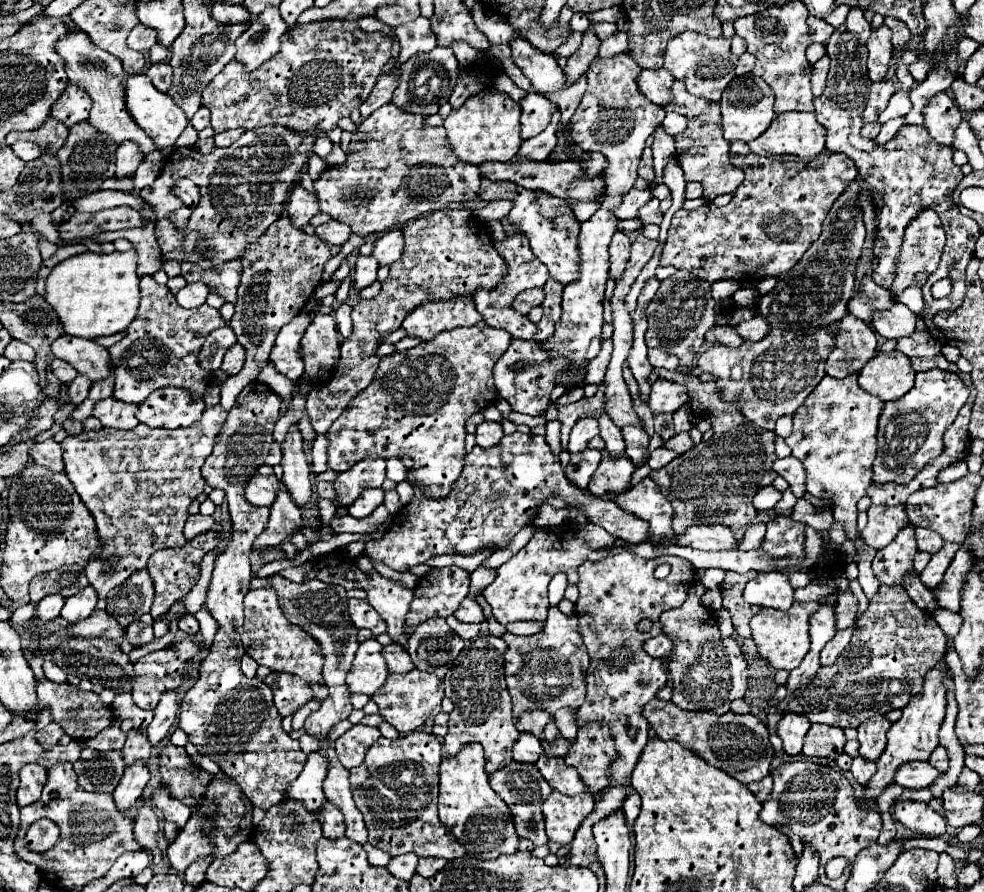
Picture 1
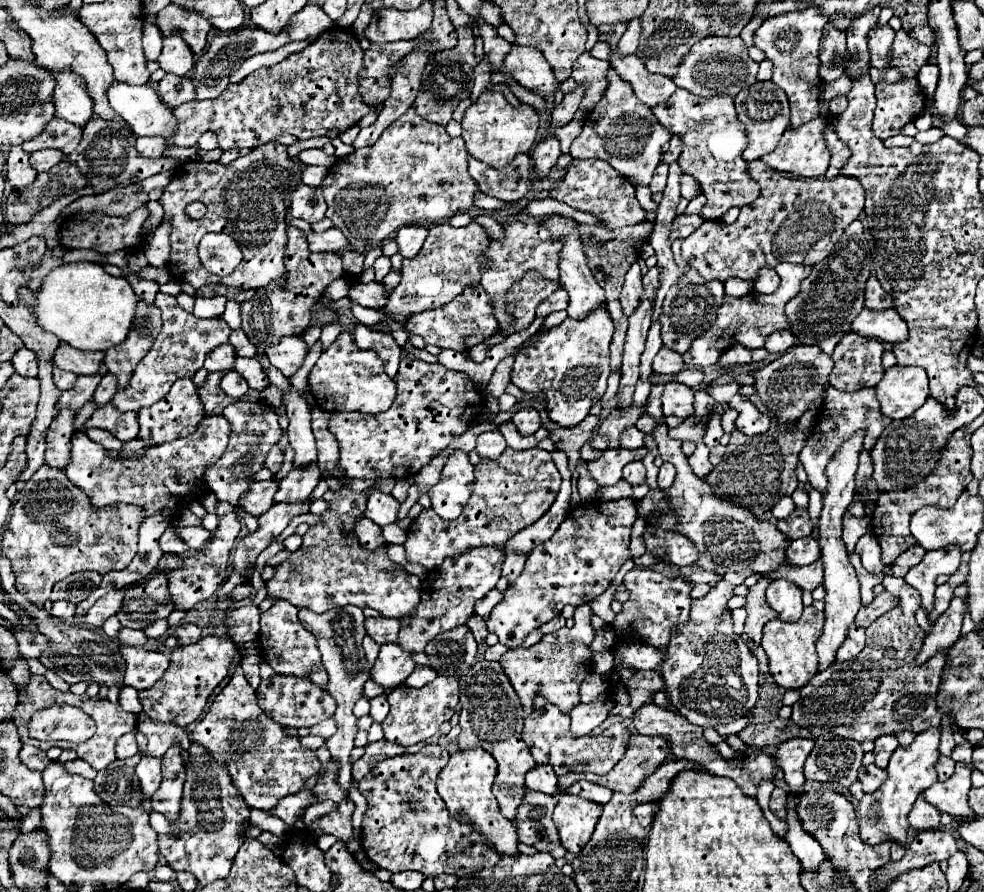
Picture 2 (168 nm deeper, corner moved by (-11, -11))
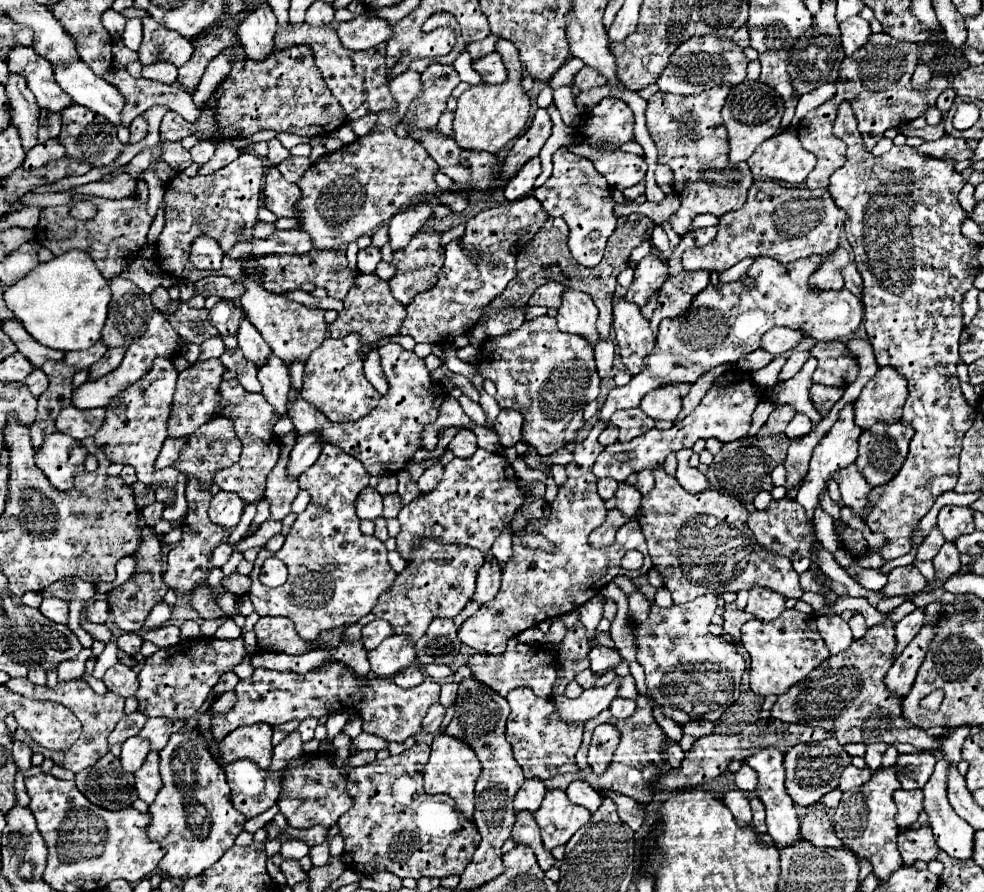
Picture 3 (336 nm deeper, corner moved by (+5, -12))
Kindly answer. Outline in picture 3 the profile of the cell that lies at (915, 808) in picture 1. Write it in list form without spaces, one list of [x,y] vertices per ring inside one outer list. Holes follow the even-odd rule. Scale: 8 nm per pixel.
[[[896,790],[894,802],[898,806],[896,824],[900,828],[908,828],[918,820],[918,814],[922,812],[922,790]]]

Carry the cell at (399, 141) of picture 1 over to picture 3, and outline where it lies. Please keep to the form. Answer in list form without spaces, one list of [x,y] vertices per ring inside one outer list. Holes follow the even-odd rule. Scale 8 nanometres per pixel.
[[[406,70],[400,76],[392,78],[390,92],[398,100],[398,110],[380,112],[378,114],[378,120],[380,120],[378,130],[374,130],[372,134],[368,134],[364,138],[358,138],[352,144],[342,146],[340,150],[336,150],[332,154],[324,154],[296,182],[298,188],[302,190],[300,204],[296,204],[296,210],[300,212],[298,220],[302,222],[300,230],[308,232],[314,248],[318,248],[318,250],[336,250],[342,244],[350,244],[350,242],[358,240],[362,234],[372,234],[380,224],[388,222],[394,214],[404,210],[402,206],[414,206],[414,204],[420,204],[420,202],[436,196],[438,186],[434,182],[434,174],[438,172],[438,164],[428,156],[428,152],[422,148],[422,144],[418,140],[412,140],[408,136],[398,138],[394,134],[396,124],[404,116],[404,108],[408,108],[408,104],[412,100],[416,100],[416,96],[420,94],[420,74],[414,70]]]

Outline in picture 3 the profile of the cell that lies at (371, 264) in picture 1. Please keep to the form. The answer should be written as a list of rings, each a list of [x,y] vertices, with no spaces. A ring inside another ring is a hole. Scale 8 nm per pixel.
[[[368,246],[368,248],[364,248],[364,250],[358,252],[358,264],[356,266],[360,268],[362,274],[368,274],[368,272],[374,272],[376,270],[376,266],[378,266],[380,260],[382,260],[380,248]]]

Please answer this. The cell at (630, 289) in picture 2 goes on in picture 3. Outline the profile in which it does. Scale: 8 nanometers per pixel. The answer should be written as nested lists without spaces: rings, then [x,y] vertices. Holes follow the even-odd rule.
[[[620,298],[614,304],[614,332],[620,346],[620,358],[626,370],[630,370],[632,376],[640,374],[644,368],[644,358],[654,348],[654,332],[648,324],[648,320],[640,314],[640,308],[636,304],[626,302]],[[624,334],[628,334],[624,338]]]

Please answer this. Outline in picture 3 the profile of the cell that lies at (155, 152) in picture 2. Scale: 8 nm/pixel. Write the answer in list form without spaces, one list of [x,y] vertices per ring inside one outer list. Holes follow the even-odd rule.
[[[144,116],[134,118],[132,124],[130,124],[130,132],[132,132],[132,136],[130,136],[130,142],[132,142],[132,144],[144,140],[146,134],[148,134],[148,122],[146,122],[146,118],[144,118]]]

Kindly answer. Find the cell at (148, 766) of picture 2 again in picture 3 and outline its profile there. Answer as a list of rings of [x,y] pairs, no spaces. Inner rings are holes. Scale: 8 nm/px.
[[[132,736],[128,742],[122,744],[122,754],[120,754],[122,768],[126,772],[136,772],[144,764],[148,752],[150,752],[148,740],[144,740],[140,736]]]

